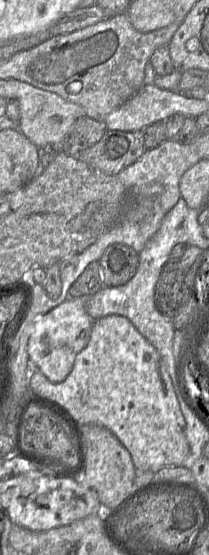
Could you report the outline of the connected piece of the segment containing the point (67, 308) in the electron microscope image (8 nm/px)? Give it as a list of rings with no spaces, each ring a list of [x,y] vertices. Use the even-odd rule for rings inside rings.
[[[91,295],[67,299],[49,312],[37,316],[29,337],[28,355],[38,369],[52,382],[64,381],[73,369],[76,356],[88,344],[94,319],[86,312]]]

